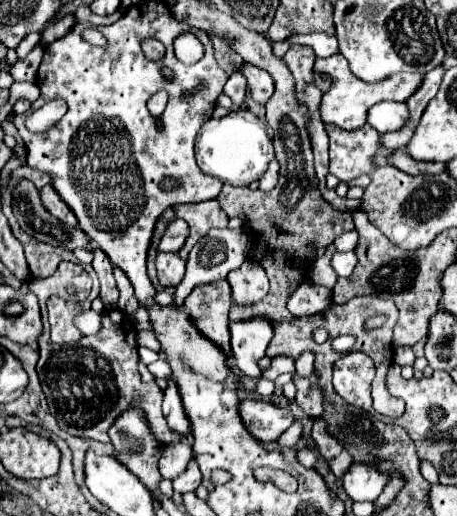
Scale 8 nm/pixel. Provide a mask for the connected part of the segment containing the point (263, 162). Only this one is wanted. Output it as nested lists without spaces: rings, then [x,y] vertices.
[[[233,109],[229,115],[209,119],[201,127],[195,143],[195,157],[201,171],[221,179],[223,183],[249,185],[267,171],[267,165],[273,159],[273,143],[267,125],[261,119],[247,109]]]

